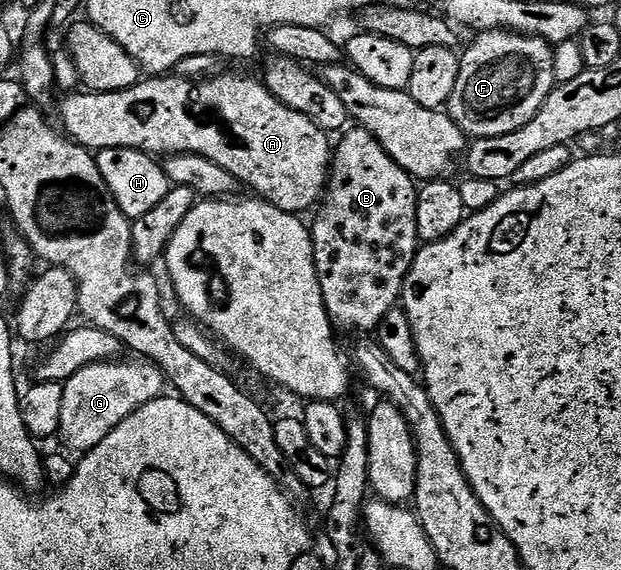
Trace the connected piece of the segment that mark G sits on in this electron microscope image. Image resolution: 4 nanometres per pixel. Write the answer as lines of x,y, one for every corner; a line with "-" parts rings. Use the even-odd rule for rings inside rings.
145,359
122,360
101,361
84,367
62,385
64,411
60,414
60,437
78,455
85,455
97,447
109,433
120,427
120,423
124,423
124,419
128,419
128,415
163,396
165,389
162,388
167,388
166,376
154,362

